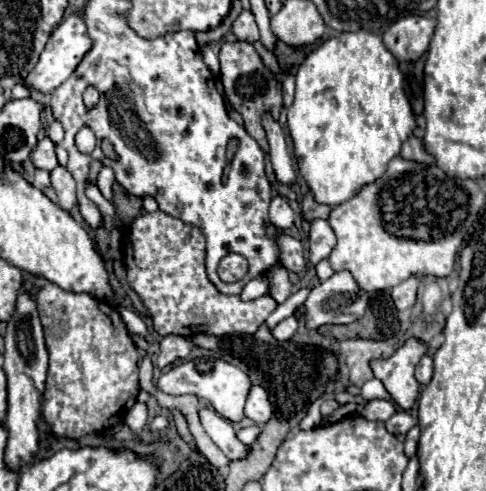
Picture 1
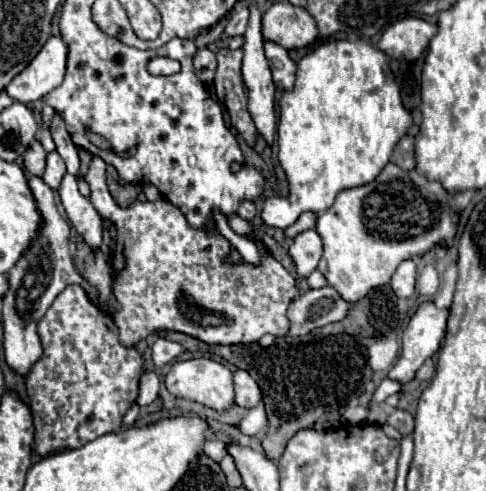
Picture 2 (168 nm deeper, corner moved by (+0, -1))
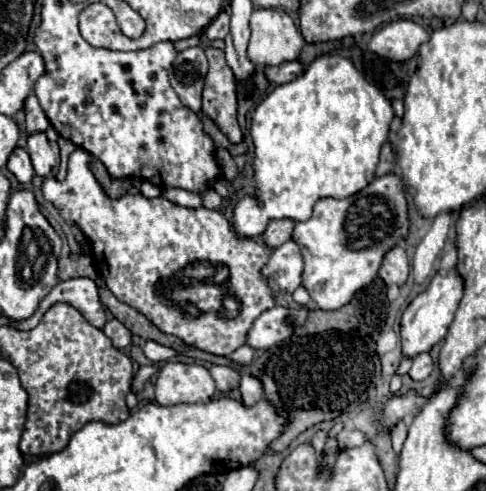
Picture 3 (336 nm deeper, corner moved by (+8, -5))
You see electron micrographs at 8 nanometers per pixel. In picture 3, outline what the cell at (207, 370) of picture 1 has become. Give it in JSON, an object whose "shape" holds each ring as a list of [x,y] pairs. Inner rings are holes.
{"shape":[[[166,363],[156,381],[156,401],[160,405],[206,403],[216,395],[216,383],[202,365]]]}

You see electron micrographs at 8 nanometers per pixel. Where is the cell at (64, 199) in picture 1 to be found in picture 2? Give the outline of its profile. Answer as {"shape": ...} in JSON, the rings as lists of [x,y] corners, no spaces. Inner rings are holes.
{"shape":[[[56,151],[48,153],[48,157],[46,157],[46,171],[44,171],[44,175],[42,175],[44,183],[50,185],[52,189],[58,189],[62,177],[64,177],[64,173],[66,173],[66,165],[64,165],[62,157],[60,157]]]}

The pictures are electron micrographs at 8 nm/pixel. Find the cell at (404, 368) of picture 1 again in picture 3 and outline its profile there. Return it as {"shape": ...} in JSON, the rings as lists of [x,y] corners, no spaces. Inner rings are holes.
{"shape":[[[452,269],[446,277],[434,275],[428,289],[424,293],[420,293],[406,307],[406,311],[402,313],[402,323],[400,323],[402,355],[406,359],[416,357],[418,353],[428,353],[436,343],[440,343],[444,339],[444,335],[448,333],[448,327],[450,327],[450,323],[454,319],[454,313],[458,309],[458,303],[462,299],[462,291],[464,291],[464,285],[460,281],[460,275],[456,273],[456,269]]]}

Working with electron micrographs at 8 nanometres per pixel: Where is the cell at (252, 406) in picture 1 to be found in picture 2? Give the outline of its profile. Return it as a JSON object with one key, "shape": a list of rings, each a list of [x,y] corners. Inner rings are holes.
{"shape":[[[242,369],[234,371],[234,393],[236,393],[236,403],[240,407],[254,407],[260,401],[260,389],[256,385],[256,381],[252,381],[252,377],[248,373],[244,373]]]}

